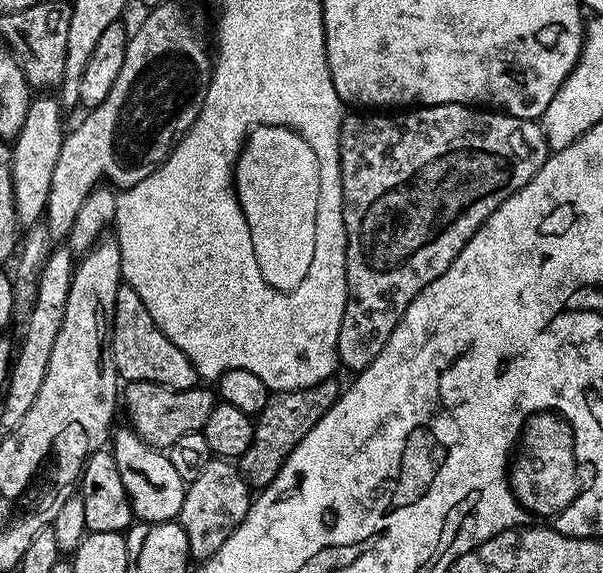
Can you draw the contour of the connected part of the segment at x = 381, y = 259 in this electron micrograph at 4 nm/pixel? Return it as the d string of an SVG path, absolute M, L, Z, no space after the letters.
M453 102L452 104L440 104L439 106L420 106L417 108L410 108L405 112L354 112L354 115L352 115L351 118L350 115L343 117L342 127L340 127L340 136L338 137L338 155L340 156L342 195L344 196L342 211L344 212L344 224L346 225L346 307L344 308L344 320L340 320L338 361L343 367L347 366L351 372L357 372L364 368L368 368L368 364L372 364L372 360L376 360L376 356L380 356L380 348L384 348L384 344L388 344L388 336L392 336L392 332L396 328L396 324L404 316L408 304L420 293L420 291L424 288L428 288L428 284L432 284L432 280L436 280L441 276L441 274L448 268L448 264L452 264L452 260L456 260L460 248L464 248L464 244L468 244L468 240L472 240L472 236L480 227L482 227L484 220L488 220L488 216L492 216L492 212L496 212L496 208L500 204L504 204L504 200L508 200L508 196L512 196L517 190L524 188L524 184L528 184L532 180L532 176L536 176L536 172L546 163L548 147L542 127L537 121L535 121L535 119L517 118L511 114L495 112L489 108L461 106L460 104Z

